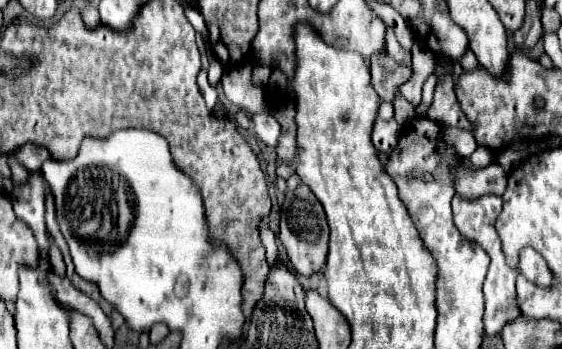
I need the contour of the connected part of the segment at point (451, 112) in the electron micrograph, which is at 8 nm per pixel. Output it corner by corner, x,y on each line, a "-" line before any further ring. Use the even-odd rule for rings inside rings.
439,59
437,63
445,69
445,77
435,87
433,103
427,109
427,117
439,125
443,123
443,125
453,125
465,131
473,131
473,125
467,121
465,113
461,111
455,91
453,91
453,63
445,59

